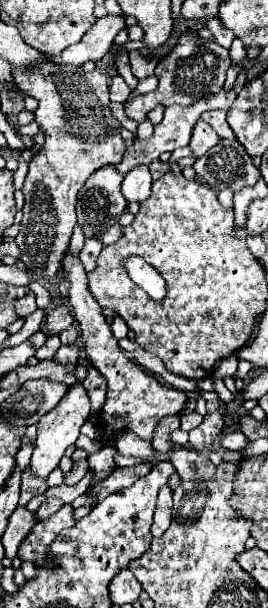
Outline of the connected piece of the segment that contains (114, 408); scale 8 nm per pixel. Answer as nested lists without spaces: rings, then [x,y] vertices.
[[[69,249],[65,251],[65,259],[61,261],[61,271],[71,283],[69,285],[69,305],[73,307],[73,315],[79,323],[85,353],[89,361],[93,363],[93,367],[107,379],[107,403],[95,421],[97,433],[103,437],[103,441],[109,441],[109,439],[115,439],[121,431],[133,431],[137,437],[151,441],[153,429],[163,417],[179,415],[183,411],[187,403],[187,395],[183,391],[177,391],[157,381],[151,373],[145,373],[137,363],[129,361],[125,351],[119,349],[117,339],[113,337],[111,327],[101,313],[101,305],[93,299],[89,291],[87,273],[81,267],[79,257],[73,255]]]

